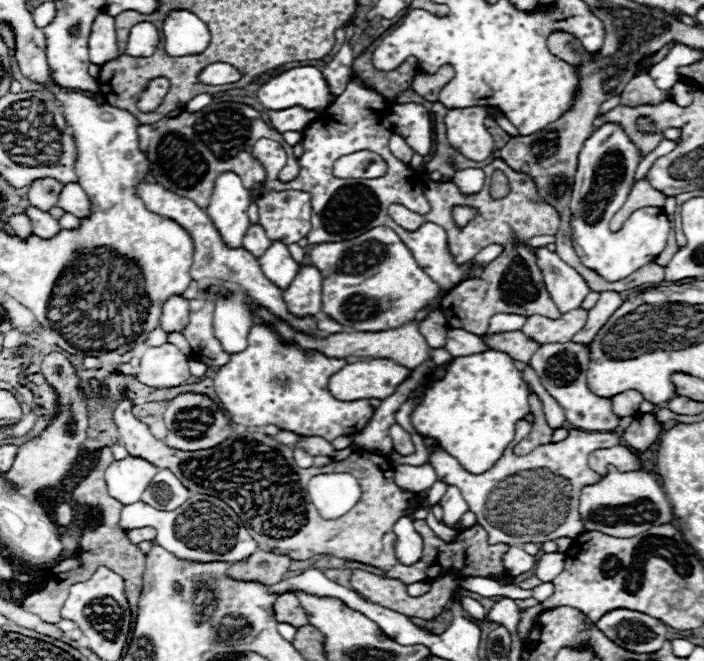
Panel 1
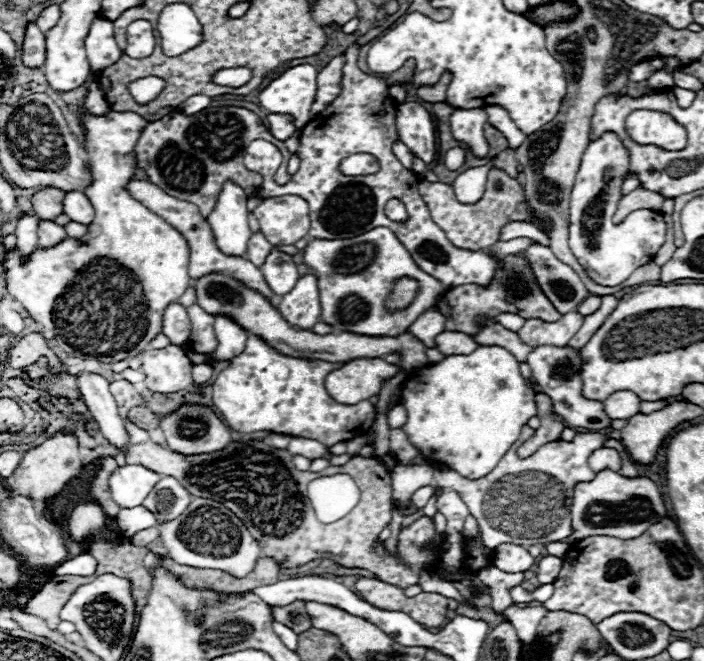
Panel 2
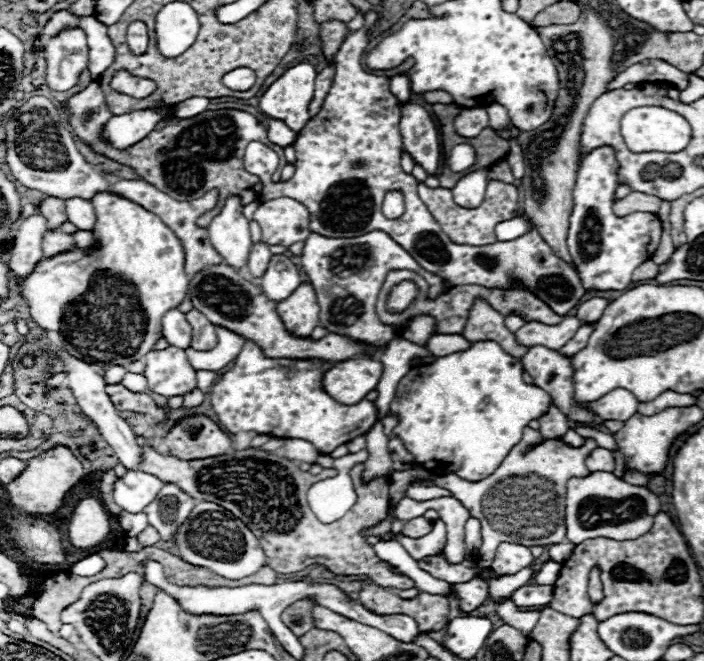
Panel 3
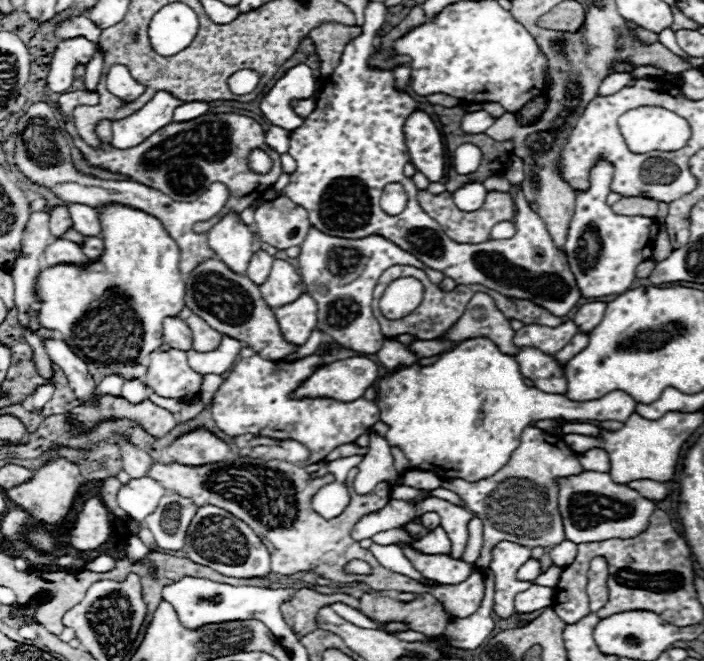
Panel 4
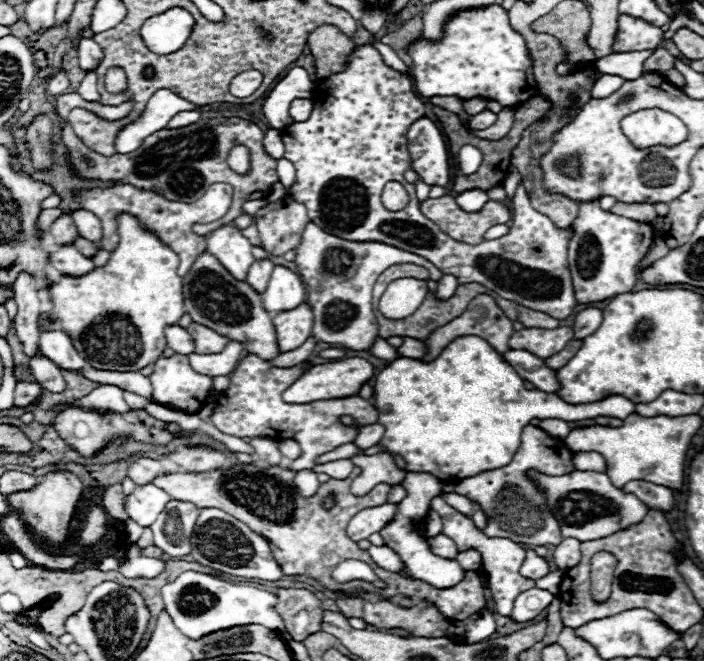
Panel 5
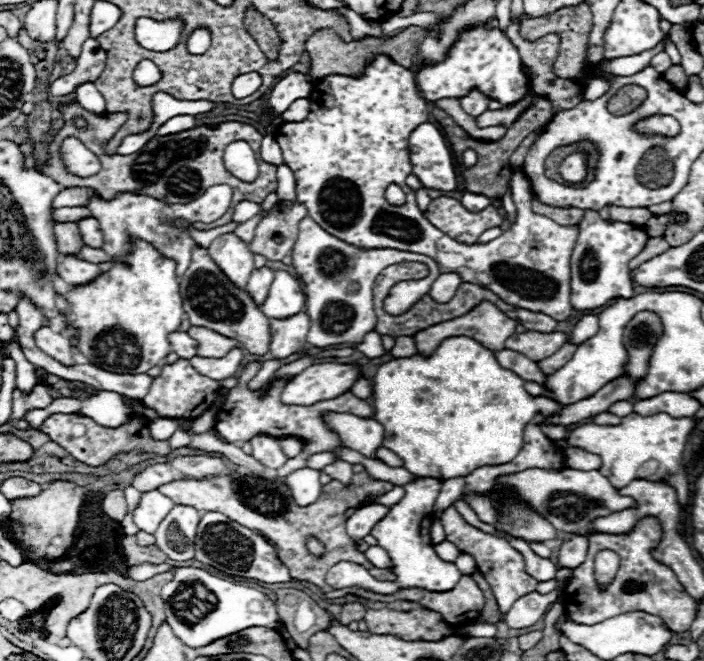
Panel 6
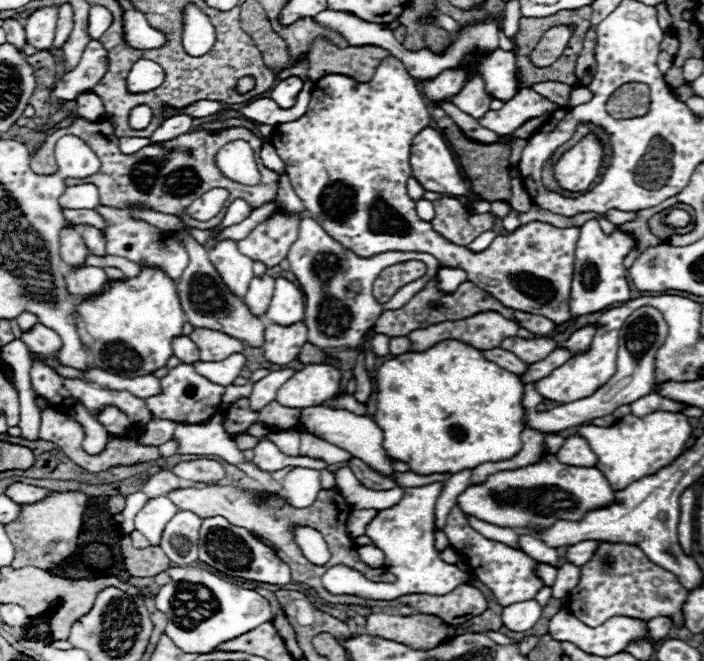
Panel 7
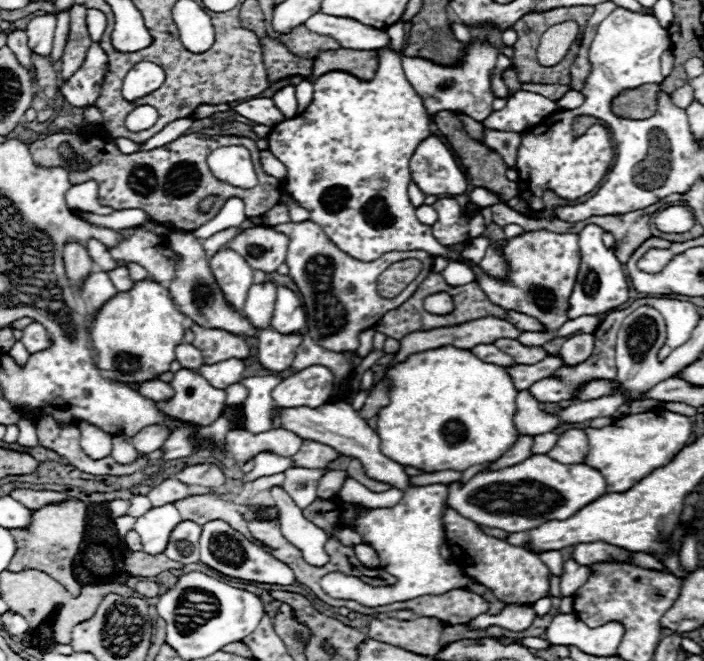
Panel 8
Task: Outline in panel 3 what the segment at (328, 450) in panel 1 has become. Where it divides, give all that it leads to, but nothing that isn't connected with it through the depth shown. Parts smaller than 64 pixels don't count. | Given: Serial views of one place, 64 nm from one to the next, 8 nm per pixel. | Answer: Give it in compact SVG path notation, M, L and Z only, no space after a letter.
M288 438L284 450L290 460L302 460L302 462L310 462L310 464L314 464L320 456L320 452L316 450L314 444L310 444L308 440L300 440L300 438Z

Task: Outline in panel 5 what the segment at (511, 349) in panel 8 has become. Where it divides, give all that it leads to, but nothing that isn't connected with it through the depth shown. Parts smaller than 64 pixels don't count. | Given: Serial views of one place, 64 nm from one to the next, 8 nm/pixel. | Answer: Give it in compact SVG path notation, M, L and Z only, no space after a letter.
M558 326L554 330L548 328L524 328L522 332L514 332L510 338L512 348L524 348L540 358L550 358L560 352L574 338L572 326Z

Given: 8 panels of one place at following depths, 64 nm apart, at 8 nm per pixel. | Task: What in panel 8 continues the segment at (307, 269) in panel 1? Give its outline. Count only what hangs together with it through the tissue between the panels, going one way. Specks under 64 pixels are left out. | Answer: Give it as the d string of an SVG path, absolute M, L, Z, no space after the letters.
M264 328L258 336L258 360L272 372L284 372L292 366L296 350L302 342L302 332L280 334L274 328Z

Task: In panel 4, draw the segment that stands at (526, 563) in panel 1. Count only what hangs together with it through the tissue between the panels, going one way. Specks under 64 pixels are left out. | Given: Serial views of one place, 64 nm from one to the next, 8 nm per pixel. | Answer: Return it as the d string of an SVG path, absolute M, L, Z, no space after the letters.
M500 542L492 550L490 570L494 572L494 580L496 580L494 612L500 618L512 618L514 616L514 596L532 586L532 582L516 580L518 568L528 558L530 558L530 550L514 542Z

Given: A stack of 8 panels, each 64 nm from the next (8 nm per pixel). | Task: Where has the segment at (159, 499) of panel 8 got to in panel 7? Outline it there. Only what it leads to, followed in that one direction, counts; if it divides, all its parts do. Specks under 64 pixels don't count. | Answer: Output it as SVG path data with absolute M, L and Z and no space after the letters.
M160 470L160 472L156 472L154 476L150 476L150 478L142 484L142 492L144 492L146 496L154 498L154 496L164 496L166 492L176 490L176 488L180 488L180 486L190 486L190 482L182 480L180 476L176 476L176 474L170 472L170 470Z

